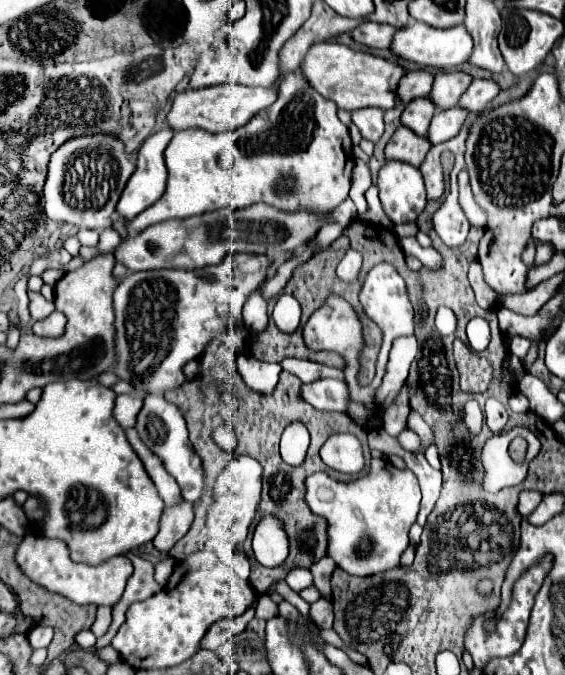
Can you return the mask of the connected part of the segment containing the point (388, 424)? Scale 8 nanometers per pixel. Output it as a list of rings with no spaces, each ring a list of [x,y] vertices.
[[[407,382],[403,384],[403,392],[393,400],[393,404],[385,410],[385,418],[383,418],[383,430],[391,436],[397,436],[407,422],[411,408],[409,408],[409,386]]]

